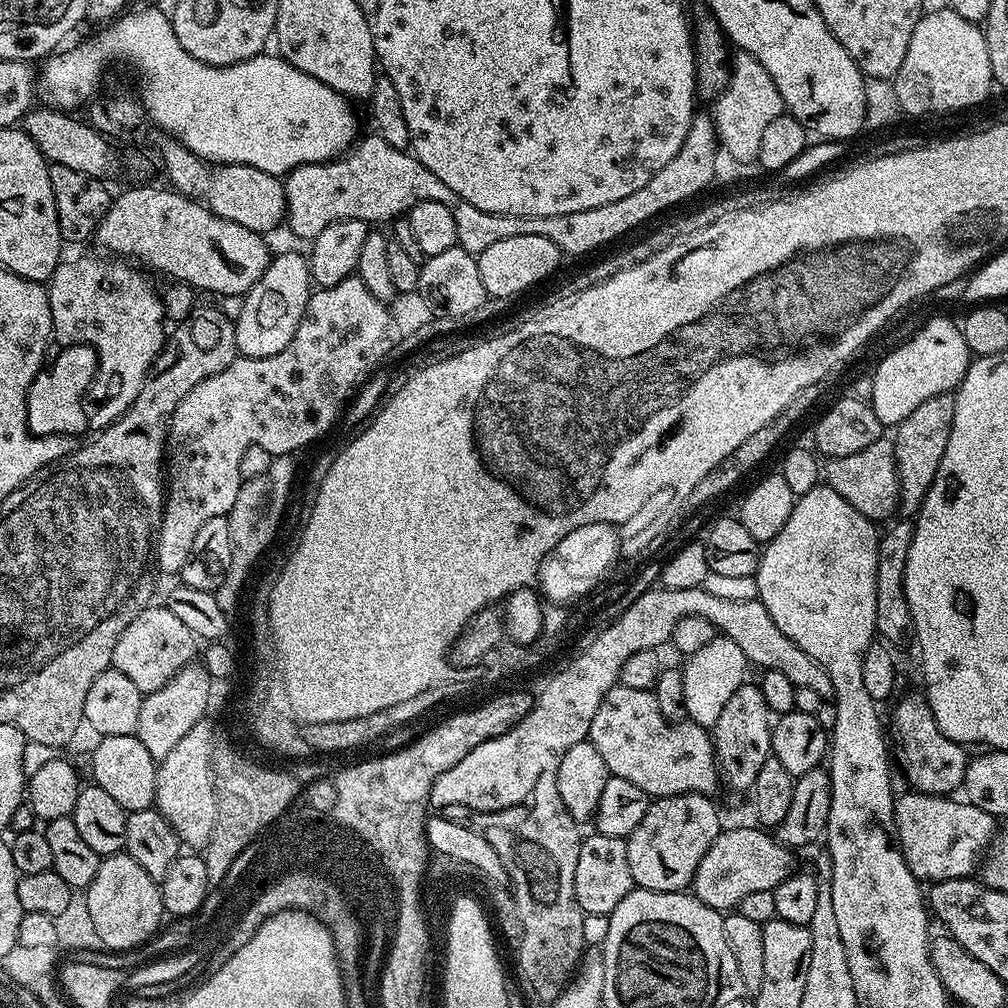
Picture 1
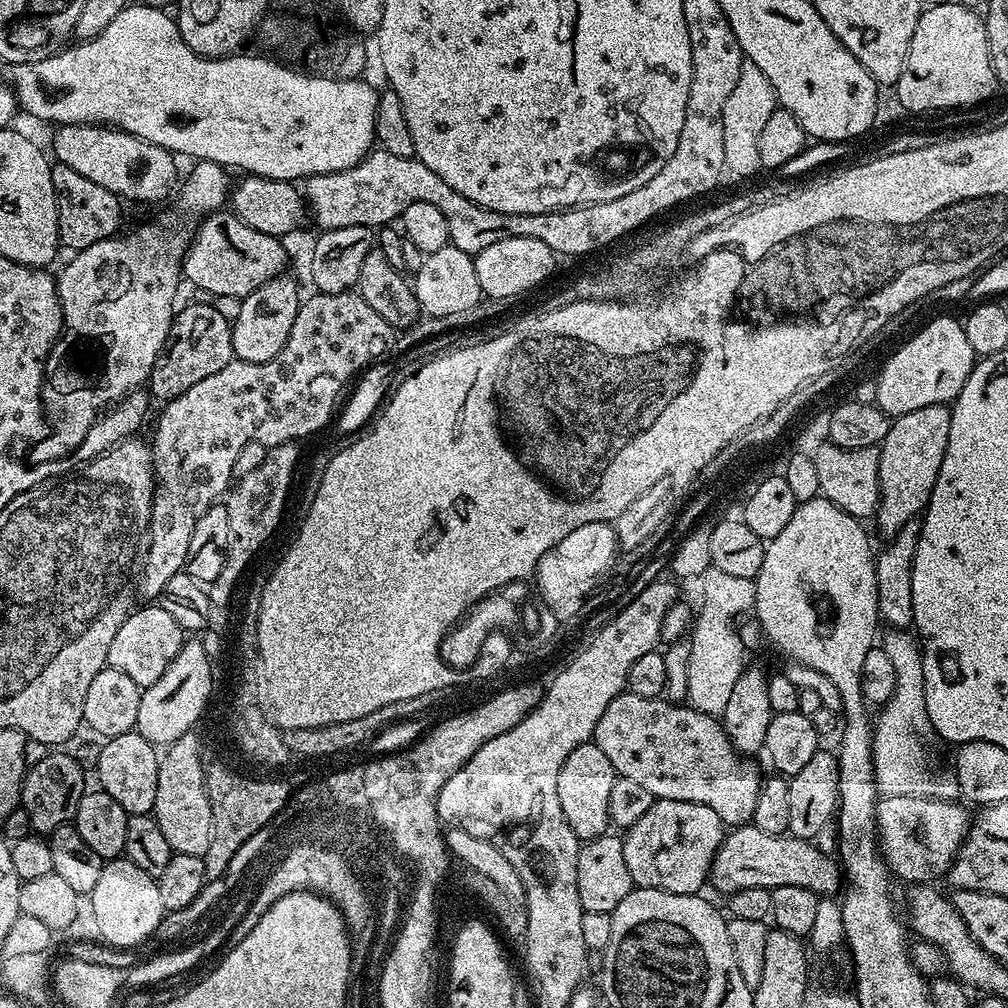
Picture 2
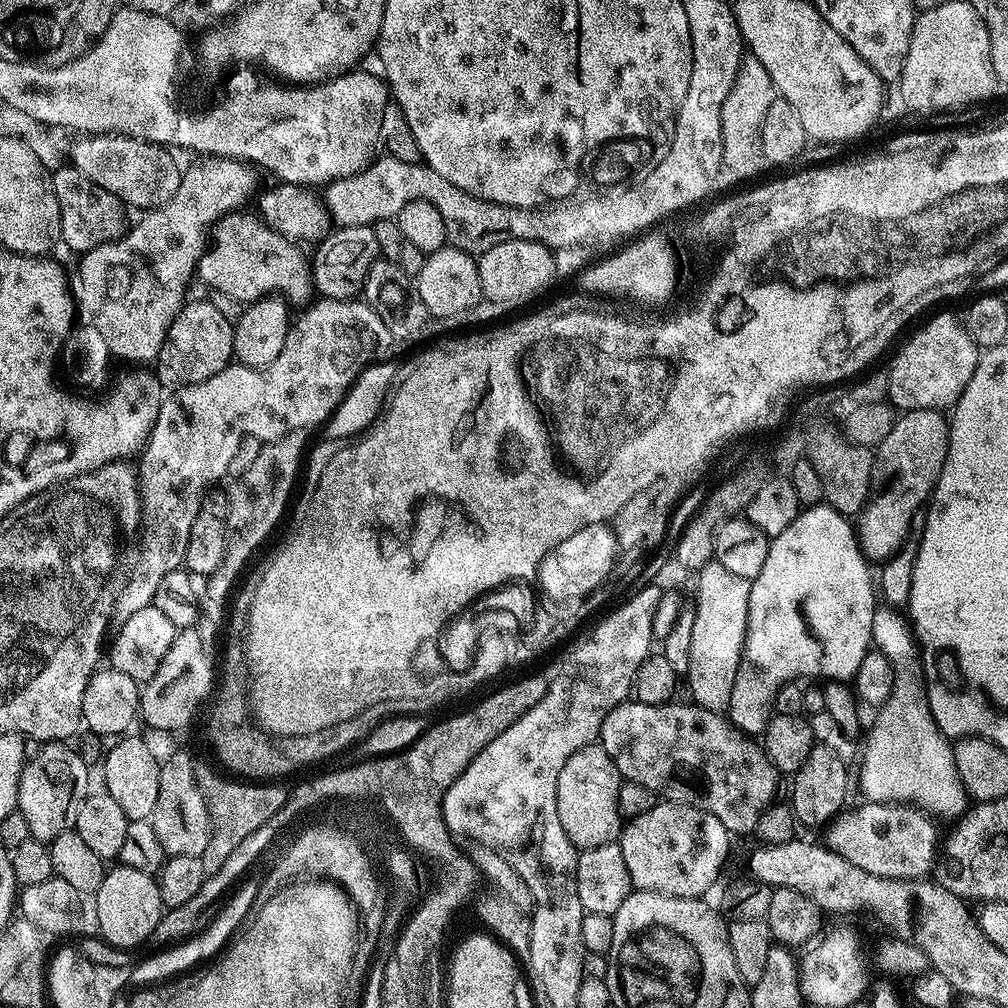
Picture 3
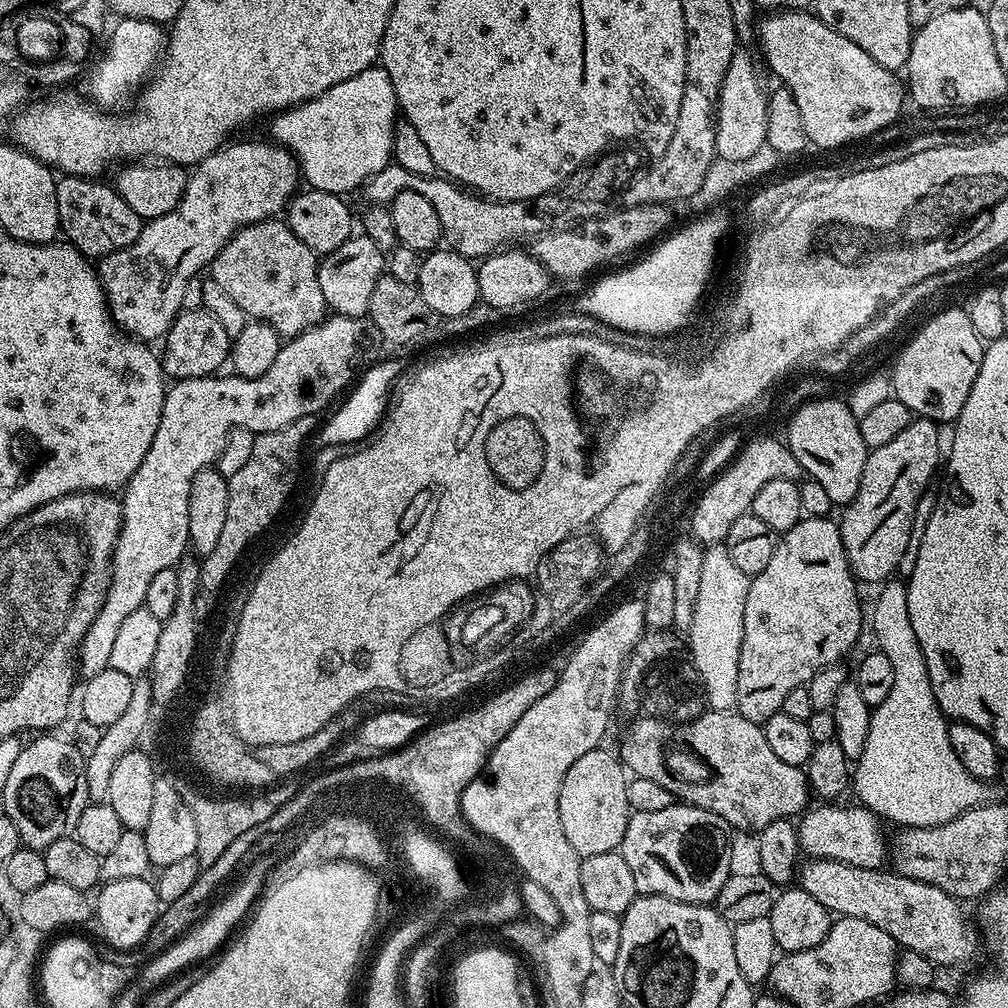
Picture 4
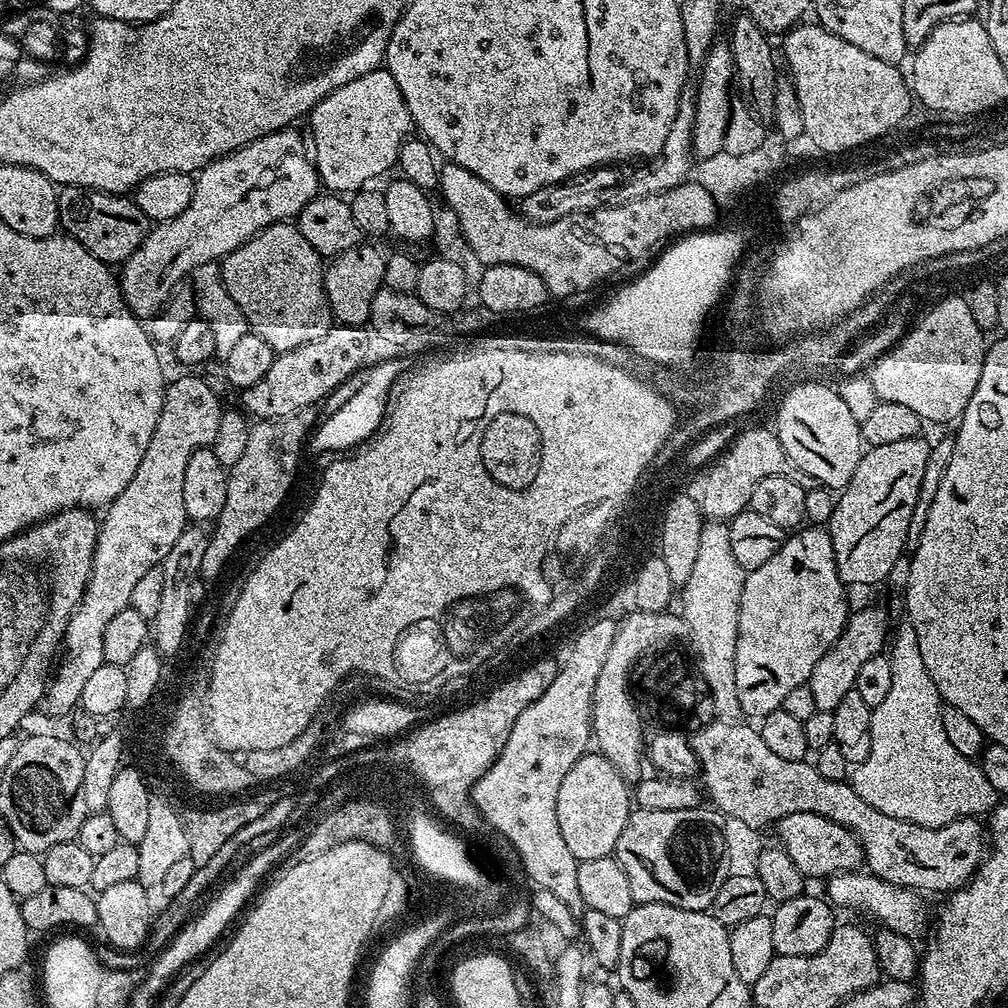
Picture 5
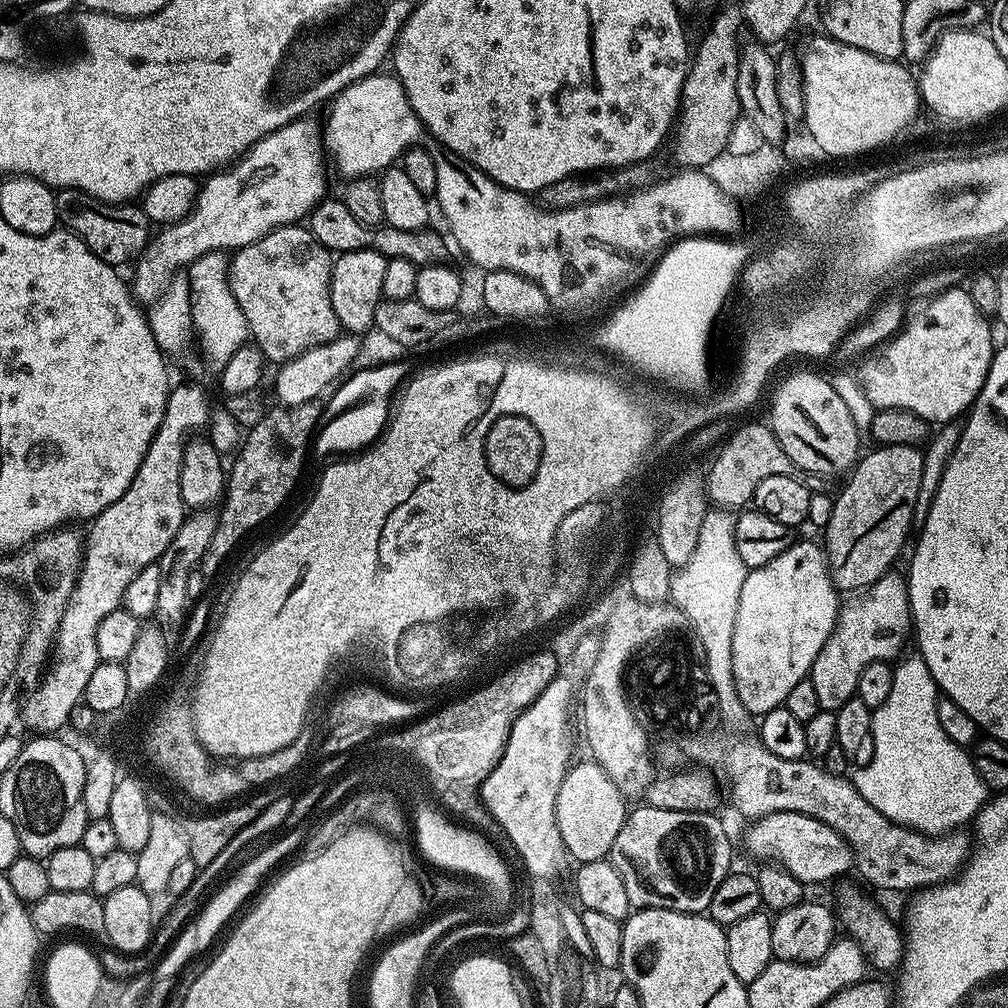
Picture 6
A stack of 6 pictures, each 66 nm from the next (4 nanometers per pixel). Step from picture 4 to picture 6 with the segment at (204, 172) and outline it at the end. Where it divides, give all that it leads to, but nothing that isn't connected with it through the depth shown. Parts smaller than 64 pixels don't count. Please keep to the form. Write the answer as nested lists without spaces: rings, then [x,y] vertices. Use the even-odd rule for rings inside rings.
[[[312,118],[291,120],[286,126],[274,130],[266,138],[262,138],[249,152],[245,152],[231,166],[209,175],[198,188],[198,197],[192,215],[177,224],[167,225],[163,230],[151,237],[150,243],[139,257],[136,268],[136,284],[134,292],[137,297],[155,297],[163,285],[168,268],[180,270],[191,264],[206,252],[219,250],[235,250],[250,246],[250,242],[258,242],[274,228],[295,225],[303,221],[312,209],[325,199],[328,188],[328,176],[324,173],[325,149],[322,147],[322,128]]]

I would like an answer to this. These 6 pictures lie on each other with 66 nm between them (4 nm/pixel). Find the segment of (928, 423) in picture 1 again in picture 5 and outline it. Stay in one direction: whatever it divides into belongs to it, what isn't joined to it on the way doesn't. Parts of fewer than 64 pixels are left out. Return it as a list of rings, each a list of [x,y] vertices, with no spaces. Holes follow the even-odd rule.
[[[918,435],[914,438],[905,438],[903,442],[869,447],[858,462],[858,470],[854,470],[854,478],[836,496],[834,514],[826,525],[826,531],[830,534],[830,542],[834,546],[834,562],[838,566],[840,581],[845,586],[887,581],[896,563],[905,555],[911,514],[918,503],[922,474],[926,474],[926,462],[930,462],[932,453],[932,444],[924,439],[923,435]]]

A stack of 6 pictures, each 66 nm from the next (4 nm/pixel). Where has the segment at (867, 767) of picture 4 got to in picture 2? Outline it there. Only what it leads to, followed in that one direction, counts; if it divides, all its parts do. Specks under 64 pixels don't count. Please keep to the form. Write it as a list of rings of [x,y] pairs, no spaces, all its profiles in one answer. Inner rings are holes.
[[[888,630],[885,631],[885,636],[882,636],[882,647],[886,650],[886,655],[890,657],[890,662],[894,662],[894,695],[885,702],[879,709],[880,717],[875,717],[874,731],[872,733],[872,778],[876,782],[876,791],[881,797],[897,796],[898,798],[906,798],[907,796],[929,796],[931,800],[955,801],[958,796],[958,789],[956,787],[956,778],[951,771],[935,772],[932,769],[932,764],[928,761],[928,744],[924,741],[924,735],[929,735],[930,725],[928,722],[928,715],[926,714],[926,682],[924,681],[924,653],[918,643],[915,635],[909,634],[904,630]]]

